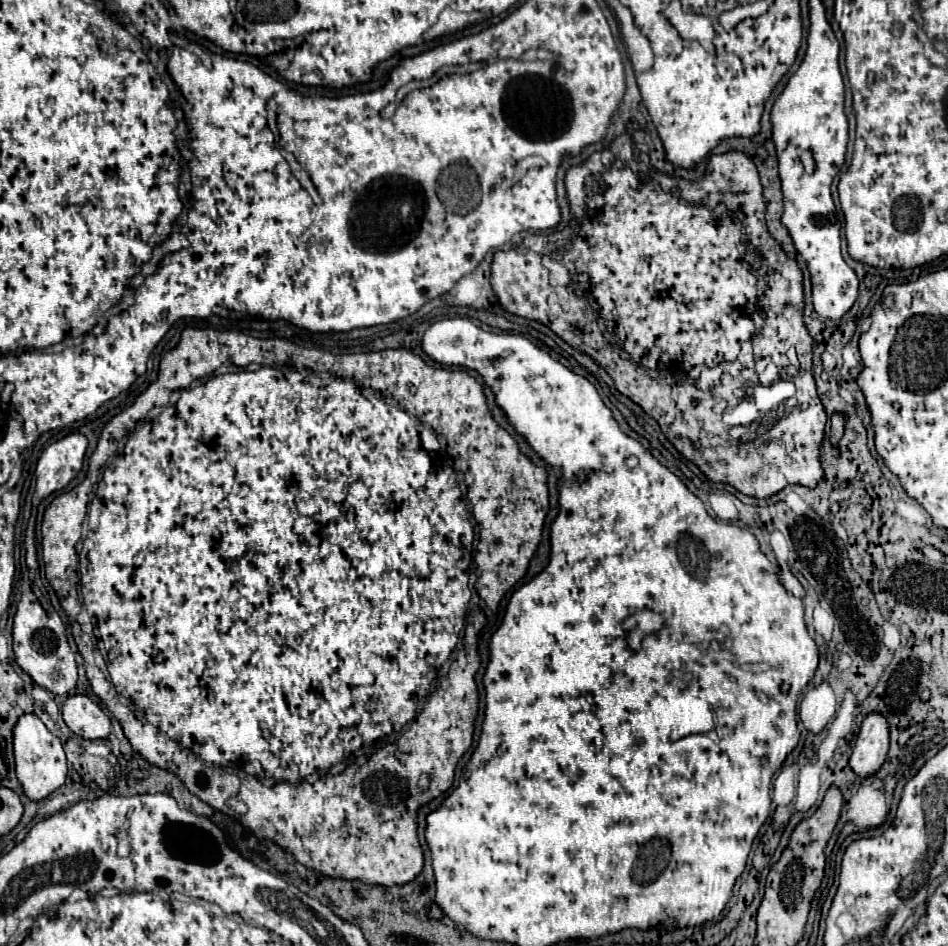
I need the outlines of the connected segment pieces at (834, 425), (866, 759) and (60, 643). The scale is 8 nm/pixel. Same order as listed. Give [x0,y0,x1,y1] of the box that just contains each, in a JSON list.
[[830,413,844,447],[850,713,890,777],[12,591,78,695]]

